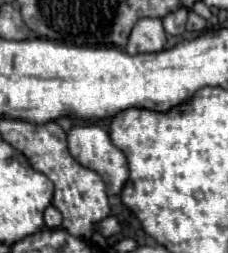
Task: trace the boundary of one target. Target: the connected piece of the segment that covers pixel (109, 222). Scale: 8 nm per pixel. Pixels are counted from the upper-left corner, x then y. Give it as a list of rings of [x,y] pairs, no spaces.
[[[105,217],[105,219],[101,219],[101,223],[97,223],[95,225],[95,229],[101,233],[101,235],[105,235],[105,237],[111,237],[111,235],[115,235],[115,233],[119,233],[119,221],[115,219],[115,217]]]

